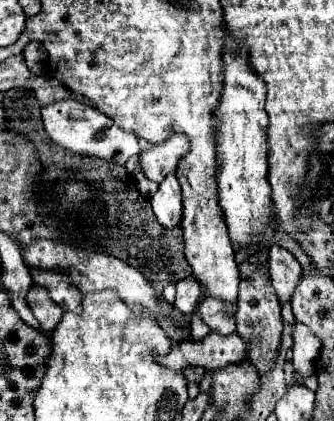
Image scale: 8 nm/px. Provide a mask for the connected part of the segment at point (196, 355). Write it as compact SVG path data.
M233 331L227 337L209 333L201 343L173 343L167 357L157 361L169 369L185 369L189 365L199 365L205 369L223 369L233 363L247 361L249 345L247 341Z

